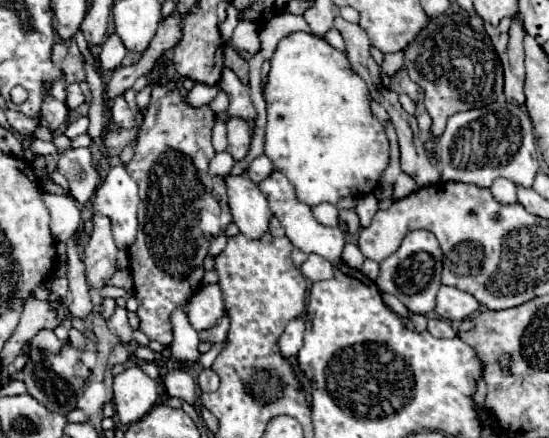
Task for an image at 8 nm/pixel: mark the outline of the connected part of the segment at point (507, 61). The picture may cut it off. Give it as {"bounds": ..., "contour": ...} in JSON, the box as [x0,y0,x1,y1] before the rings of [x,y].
{"bounds":[503,19,525,105],"contour":[[[519,19],[513,21],[509,29],[509,47],[507,53],[503,53],[503,71],[505,71],[505,97],[517,105],[525,103],[523,95],[523,83],[525,83],[525,67],[523,67],[523,25]]]}

